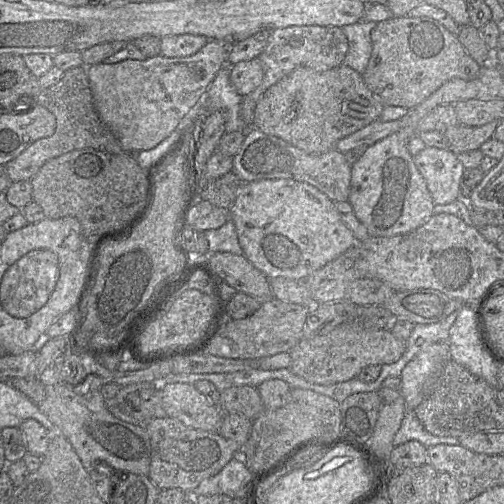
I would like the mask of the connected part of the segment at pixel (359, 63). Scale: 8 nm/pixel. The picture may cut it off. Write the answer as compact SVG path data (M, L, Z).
M361 20L343 27L348 39L349 49L342 64L360 74L364 73L372 53L371 31L377 23Z

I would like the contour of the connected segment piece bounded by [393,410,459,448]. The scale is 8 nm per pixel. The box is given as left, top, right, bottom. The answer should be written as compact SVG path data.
M408 410L399 430L394 436L393 446L396 447L411 440L417 440L427 448L438 444L459 444L458 438L440 437L429 433L417 418L414 410Z

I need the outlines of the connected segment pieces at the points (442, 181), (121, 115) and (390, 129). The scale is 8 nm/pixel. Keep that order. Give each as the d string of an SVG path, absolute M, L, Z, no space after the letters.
M426 146L414 156L414 162L435 204L445 205L461 198L460 181L465 168L455 153Z
M209 40L197 53L186 57L165 57L162 54L145 60L127 59L114 64L101 62L87 67L94 106L102 123L114 134L124 152L136 154L157 146L177 127L188 111L201 101L202 95L219 70L228 63L235 42Z
M380 119L370 123L364 128L342 138L336 145L336 150L346 153L363 145L373 145L405 127L400 120L384 122Z

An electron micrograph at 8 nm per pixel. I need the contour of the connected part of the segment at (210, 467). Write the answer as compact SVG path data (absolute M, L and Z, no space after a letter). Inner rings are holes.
M171 417L153 418L145 426L151 445L148 478L159 490L178 488L190 494L201 481L216 475L234 457L240 455L236 442L218 432L210 432L185 426Z

